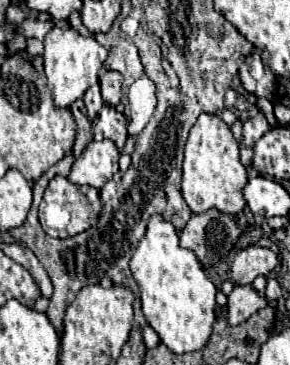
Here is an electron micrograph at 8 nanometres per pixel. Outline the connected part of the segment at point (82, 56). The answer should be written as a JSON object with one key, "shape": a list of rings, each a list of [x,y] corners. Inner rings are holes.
{"shape":[[[53,26],[49,34],[43,38],[45,44],[45,74],[47,74],[47,84],[51,88],[55,106],[67,108],[75,100],[83,98],[85,90],[91,86],[91,82],[97,82],[99,70],[107,58],[107,50],[93,38],[83,38],[77,30],[73,28],[59,28]]]}

